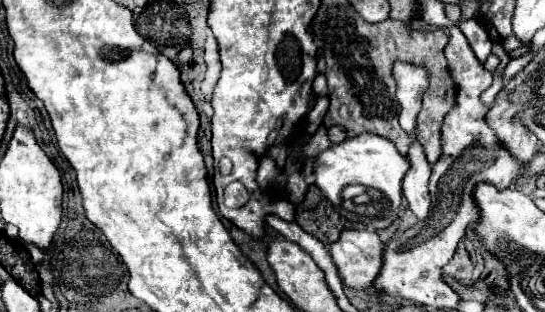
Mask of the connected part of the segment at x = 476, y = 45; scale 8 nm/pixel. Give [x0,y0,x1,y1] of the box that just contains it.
[460,19,492,63]

